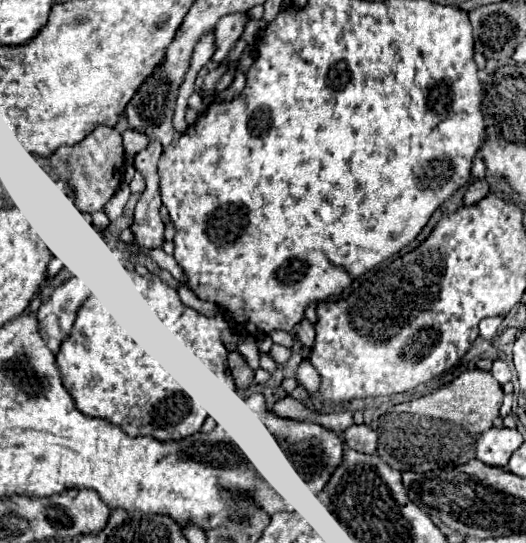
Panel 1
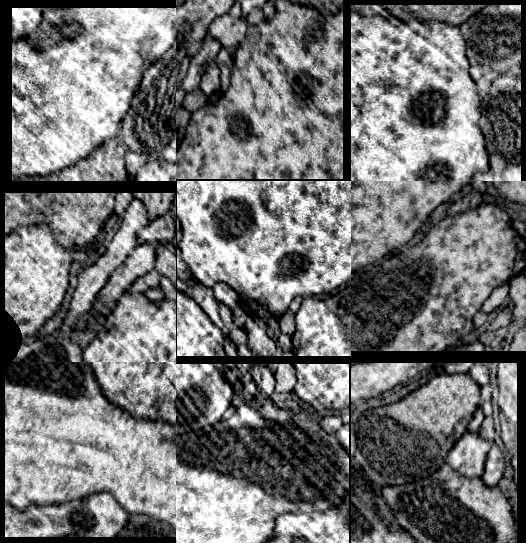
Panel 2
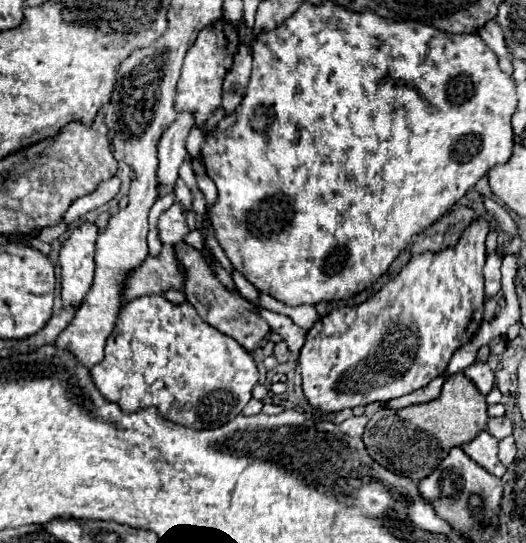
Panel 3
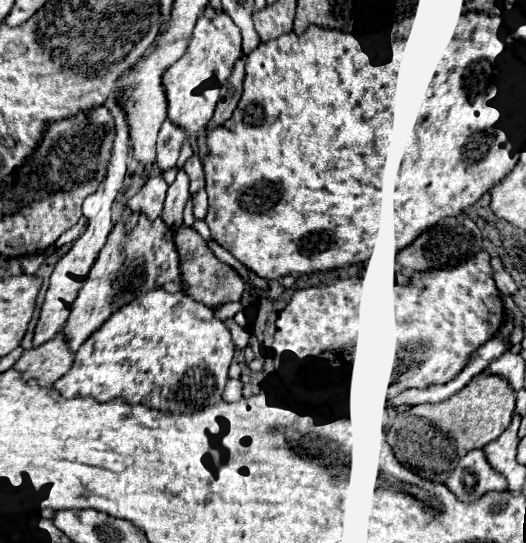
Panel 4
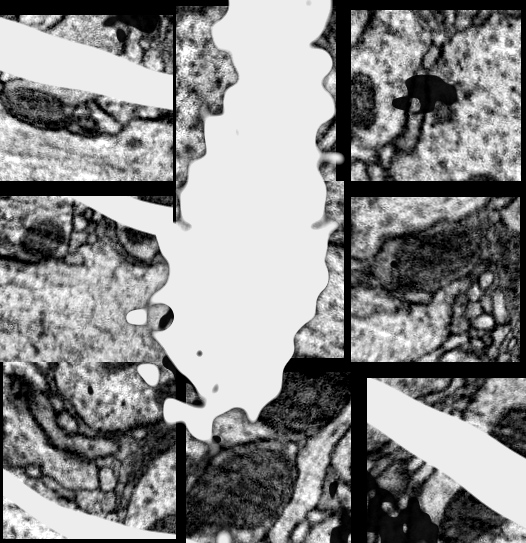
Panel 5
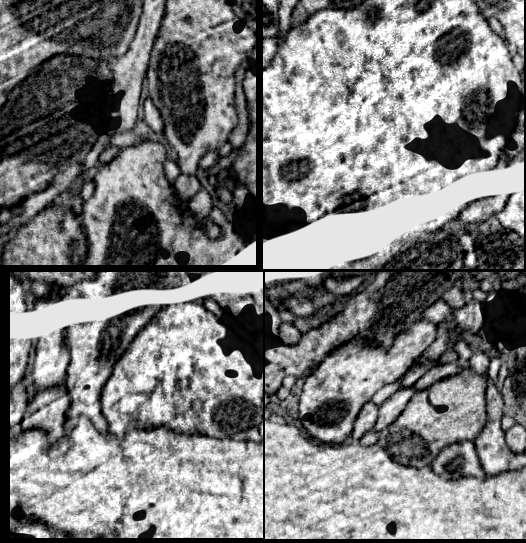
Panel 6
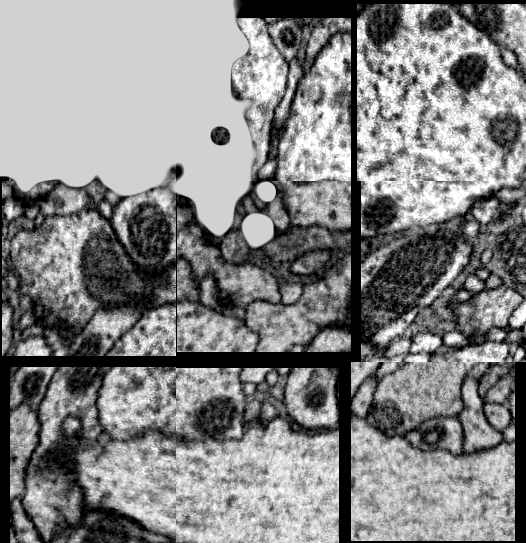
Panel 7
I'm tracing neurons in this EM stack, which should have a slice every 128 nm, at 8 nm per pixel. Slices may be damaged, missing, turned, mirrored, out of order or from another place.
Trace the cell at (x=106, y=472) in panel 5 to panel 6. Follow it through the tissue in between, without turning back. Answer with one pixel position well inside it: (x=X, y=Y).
(x=289, y=333)

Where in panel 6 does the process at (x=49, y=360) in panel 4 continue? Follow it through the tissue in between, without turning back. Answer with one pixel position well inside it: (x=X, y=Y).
(x=49, y=411)

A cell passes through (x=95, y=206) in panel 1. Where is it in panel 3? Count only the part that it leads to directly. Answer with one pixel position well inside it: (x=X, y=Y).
(x=67, y=167)

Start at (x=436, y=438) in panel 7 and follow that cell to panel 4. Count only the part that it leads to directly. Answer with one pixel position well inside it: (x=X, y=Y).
(x=473, y=478)

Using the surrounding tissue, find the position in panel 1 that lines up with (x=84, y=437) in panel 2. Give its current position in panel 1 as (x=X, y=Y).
(x=68, y=448)

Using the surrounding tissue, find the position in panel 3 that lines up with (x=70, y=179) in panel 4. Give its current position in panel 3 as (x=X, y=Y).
(x=57, y=166)

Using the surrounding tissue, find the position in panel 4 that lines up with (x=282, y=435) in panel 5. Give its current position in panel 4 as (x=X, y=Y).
(x=89, y=94)

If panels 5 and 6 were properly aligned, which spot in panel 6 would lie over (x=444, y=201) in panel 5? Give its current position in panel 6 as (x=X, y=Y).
(x=433, y=182)

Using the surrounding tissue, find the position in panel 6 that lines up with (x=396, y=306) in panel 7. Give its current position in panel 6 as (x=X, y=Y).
(x=392, y=333)

